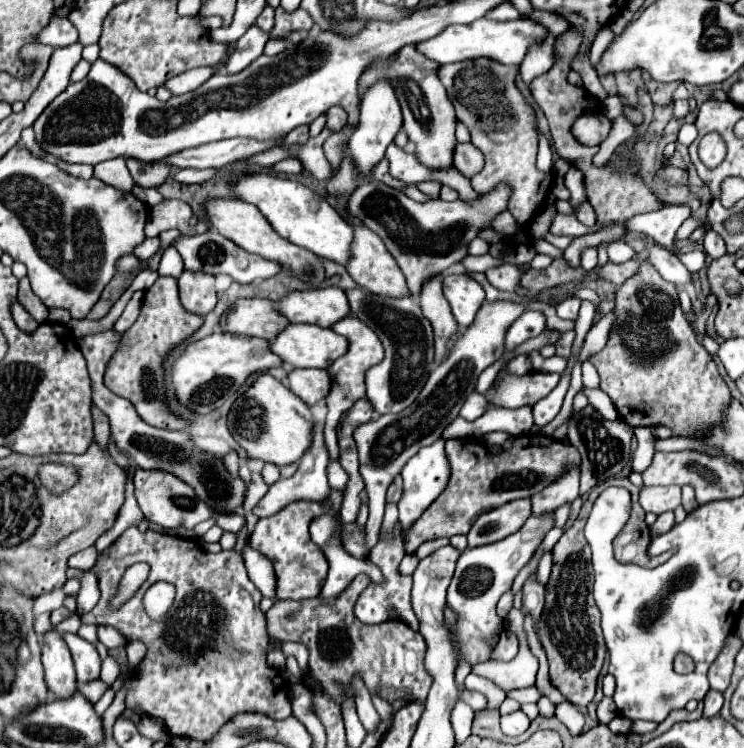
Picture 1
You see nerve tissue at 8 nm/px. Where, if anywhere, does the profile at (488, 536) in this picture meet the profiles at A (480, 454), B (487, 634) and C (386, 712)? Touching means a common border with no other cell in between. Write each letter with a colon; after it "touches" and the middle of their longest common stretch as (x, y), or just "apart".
A: touches (494, 508)
B: touches (502, 538)
C: apart

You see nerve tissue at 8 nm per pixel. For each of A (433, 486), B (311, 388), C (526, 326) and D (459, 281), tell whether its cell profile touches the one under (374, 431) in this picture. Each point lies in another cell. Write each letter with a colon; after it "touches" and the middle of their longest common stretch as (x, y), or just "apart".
A: touches (418, 452)
B: apart
C: touches (509, 327)
D: touches (476, 315)

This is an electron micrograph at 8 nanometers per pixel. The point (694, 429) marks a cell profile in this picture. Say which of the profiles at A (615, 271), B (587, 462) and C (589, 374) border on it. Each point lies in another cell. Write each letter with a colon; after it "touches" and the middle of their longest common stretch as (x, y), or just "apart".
A: touches (633, 276)
B: touches (626, 422)
C: touches (596, 371)

